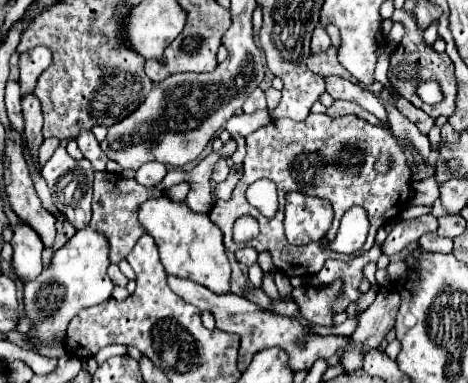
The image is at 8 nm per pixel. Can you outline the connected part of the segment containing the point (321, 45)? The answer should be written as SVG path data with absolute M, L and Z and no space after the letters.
M318 27L312 35L312 53L320 53L320 51L326 51L330 47L330 37L326 33L324 27Z

